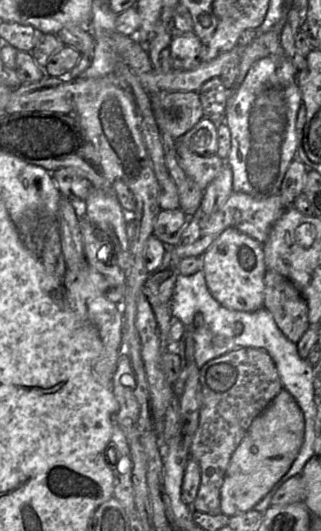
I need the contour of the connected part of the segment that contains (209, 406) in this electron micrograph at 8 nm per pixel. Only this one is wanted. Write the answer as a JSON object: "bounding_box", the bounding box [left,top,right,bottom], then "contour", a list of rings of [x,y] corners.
{"bounding_box":[189,347,283,515],"contour":[[[252,347],[236,349],[208,361],[200,368],[200,384],[202,405],[199,424],[189,451],[189,458],[199,464],[201,472],[201,481],[193,506],[195,511],[217,515],[221,513],[220,491],[233,452],[243,440],[253,420],[266,409],[283,386],[272,357],[265,350]]]}

